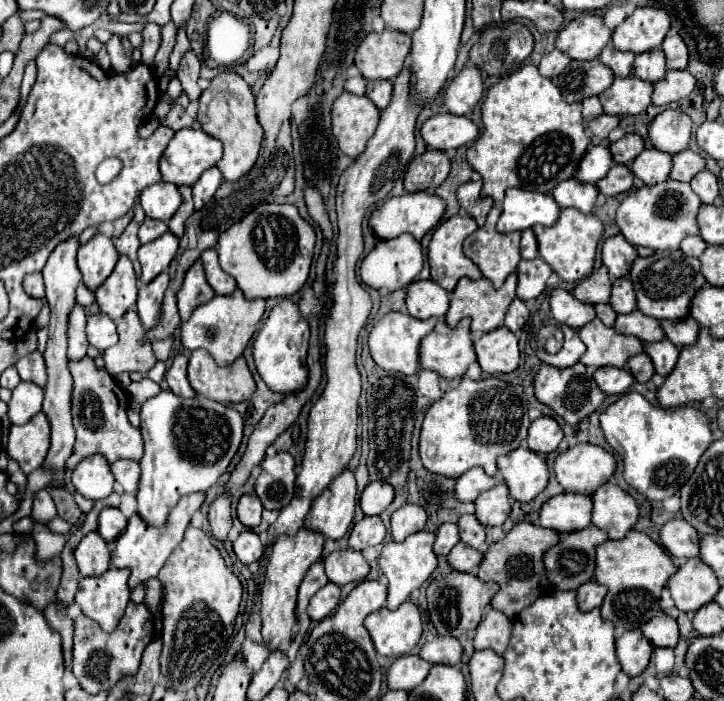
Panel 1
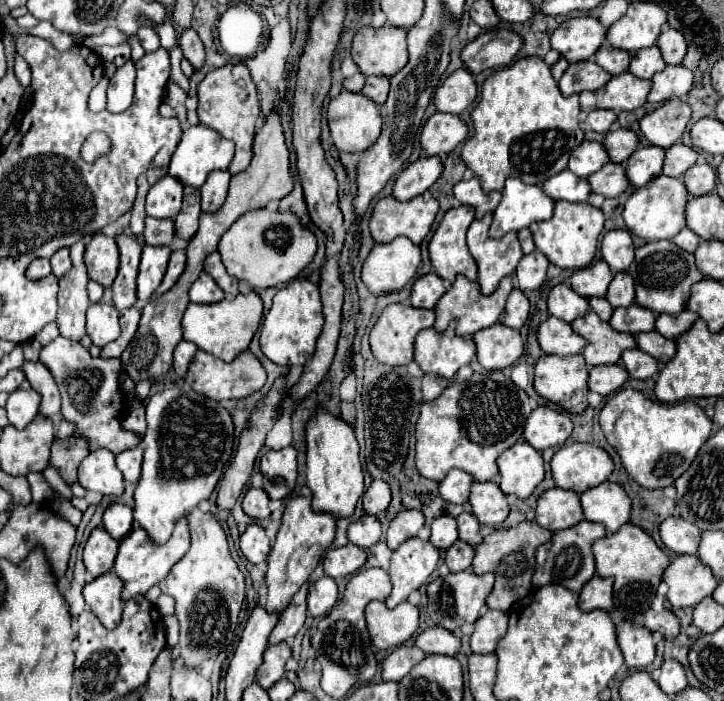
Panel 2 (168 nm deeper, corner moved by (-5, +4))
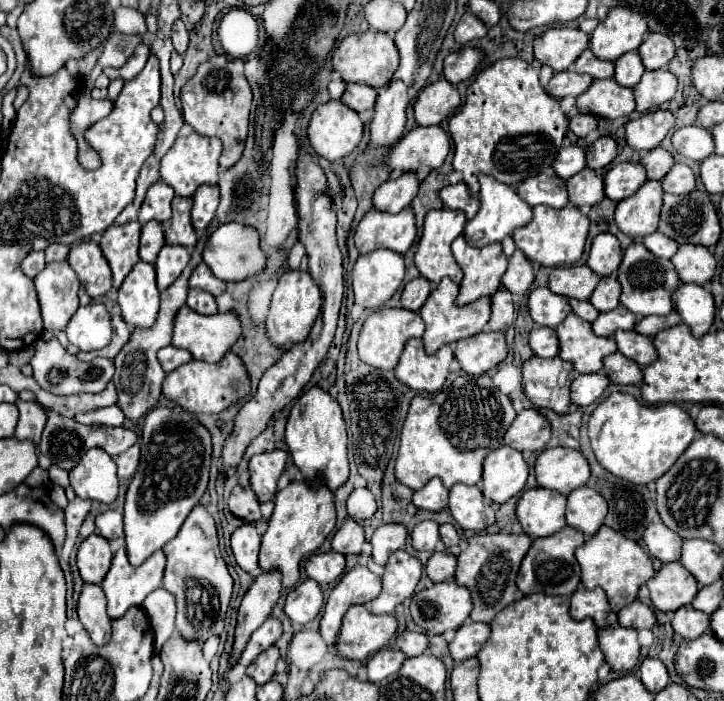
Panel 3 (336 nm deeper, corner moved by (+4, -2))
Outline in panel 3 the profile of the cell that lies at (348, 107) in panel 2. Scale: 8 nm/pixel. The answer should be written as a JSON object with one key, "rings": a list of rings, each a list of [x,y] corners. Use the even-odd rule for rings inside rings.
{"rings":[[[328,101],[312,113],[308,141],[320,157],[340,161],[358,147],[362,131],[364,123],[356,111],[346,107],[342,101]]]}

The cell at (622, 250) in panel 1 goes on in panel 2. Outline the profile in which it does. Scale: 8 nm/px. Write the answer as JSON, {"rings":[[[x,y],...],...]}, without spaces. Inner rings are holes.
{"rings":[[[623,229],[609,231],[601,241],[601,257],[603,261],[607,261],[613,273],[625,271],[633,263],[635,259],[633,251],[635,247],[633,247],[631,235],[629,231],[623,231]]]}

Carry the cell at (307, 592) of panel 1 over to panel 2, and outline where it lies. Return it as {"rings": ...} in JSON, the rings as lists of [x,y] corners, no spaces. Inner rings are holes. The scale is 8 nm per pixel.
{"rings":[[[305,583],[295,597],[291,597],[289,605],[283,609],[275,629],[271,631],[269,635],[269,645],[277,645],[281,641],[287,641],[291,639],[305,623],[305,617],[307,617],[307,605],[305,605],[305,597],[307,597],[307,587],[309,583]]]}

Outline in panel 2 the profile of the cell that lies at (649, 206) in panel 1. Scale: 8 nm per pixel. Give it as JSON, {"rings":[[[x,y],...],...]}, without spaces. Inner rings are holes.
{"rings":[[[661,175],[651,179],[645,187],[637,189],[627,199],[623,219],[627,223],[627,229],[645,241],[673,239],[673,233],[679,233],[685,227],[685,201],[687,201],[687,189],[683,181]]]}

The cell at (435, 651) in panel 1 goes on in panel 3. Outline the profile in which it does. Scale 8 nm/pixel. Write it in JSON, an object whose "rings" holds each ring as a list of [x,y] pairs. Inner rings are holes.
{"rings":[[[406,631],[398,637],[398,647],[404,651],[406,657],[418,657],[422,653],[428,651],[430,643],[428,643],[428,637],[424,633],[414,633],[414,631]]]}

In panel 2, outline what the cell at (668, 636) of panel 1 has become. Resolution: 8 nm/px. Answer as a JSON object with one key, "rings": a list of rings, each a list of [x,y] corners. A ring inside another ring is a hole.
{"rings":[[[647,609],[643,617],[645,617],[645,627],[649,631],[659,631],[663,637],[675,637],[679,633],[679,619],[669,609],[663,609],[659,613],[653,609]]]}

